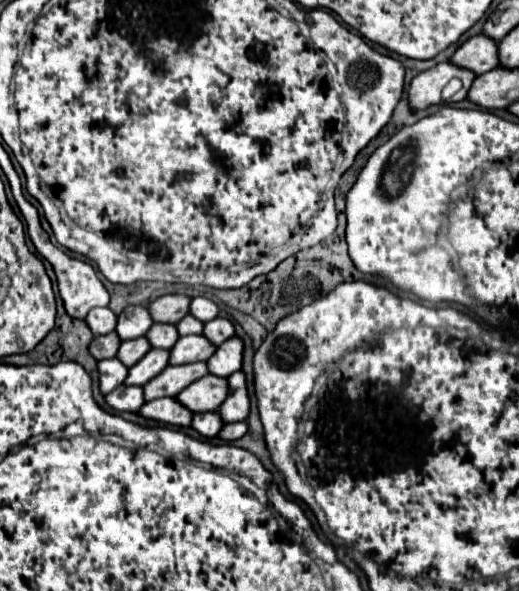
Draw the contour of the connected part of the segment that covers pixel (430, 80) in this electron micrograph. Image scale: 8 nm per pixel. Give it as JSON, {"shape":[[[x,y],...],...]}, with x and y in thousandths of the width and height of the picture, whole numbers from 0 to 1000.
{"shape":[[[852,105],[852,108],[840,108],[836,115],[829,115],[829,118],[809,122],[790,139],[790,149],[786,149],[786,176],[790,176],[790,183],[794,186],[817,186],[825,179],[852,176],[855,173],[852,169],[852,149],[871,132],[886,132],[890,135],[890,149],[859,173],[886,173],[886,169],[894,169],[898,159],[902,159],[906,142],[913,135],[909,122],[886,118],[875,108],[867,108],[867,105]]]}

